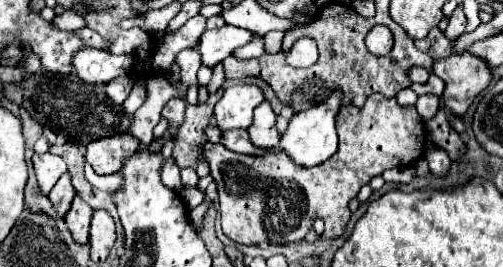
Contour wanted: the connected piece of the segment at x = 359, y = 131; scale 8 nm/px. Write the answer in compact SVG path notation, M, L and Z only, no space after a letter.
M371 95L363 107L345 105L339 111L339 149L331 159L315 167L301 167L293 163L293 159L285 153L279 155L241 155L233 153L221 143L207 143L203 157L211 165L211 175L217 181L219 189L219 219L223 233L237 243L243 245L257 245L261 241L269 243L291 243L303 241L305 235L313 229L313 221L321 217L325 221L323 237L333 239L341 237L343 229L351 217L347 203L359 193L359 189L369 183L371 177L381 175L385 169L415 163L425 149L425 121L417 113L415 107L401 107L395 99L387 99L385 95Z

